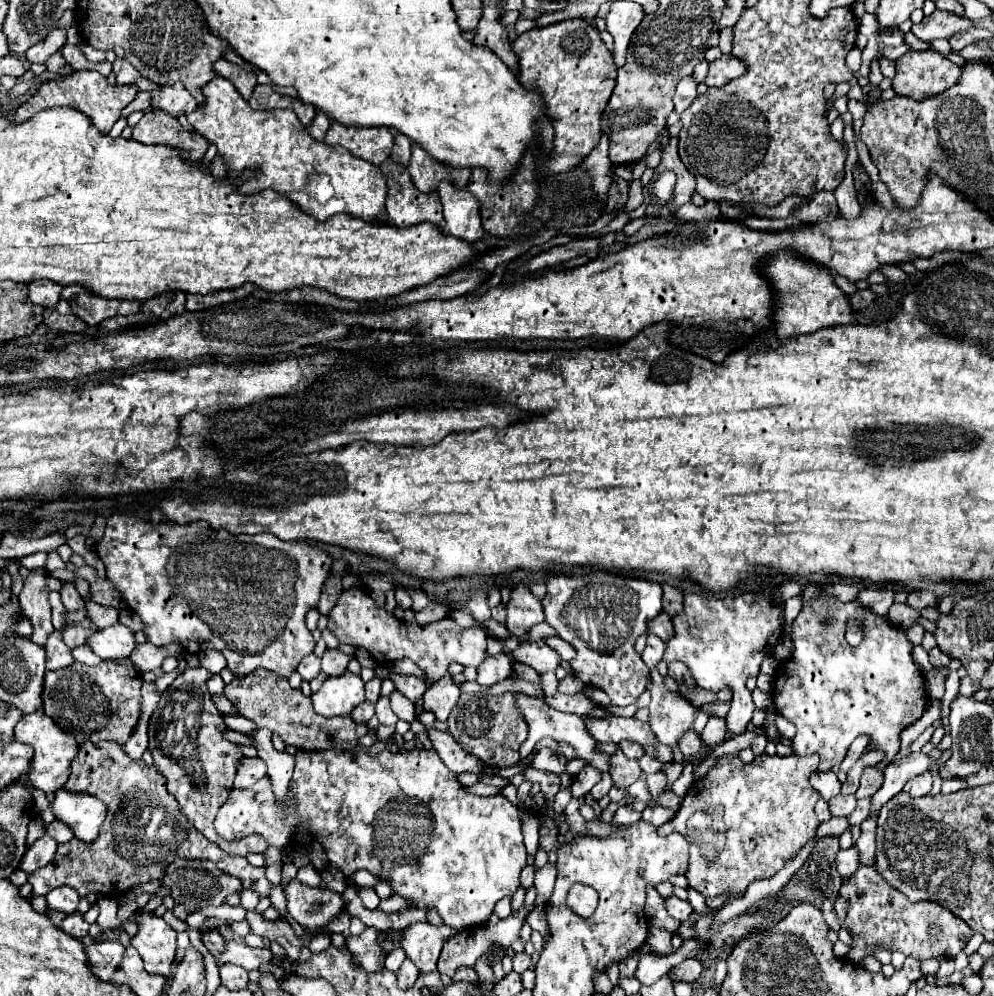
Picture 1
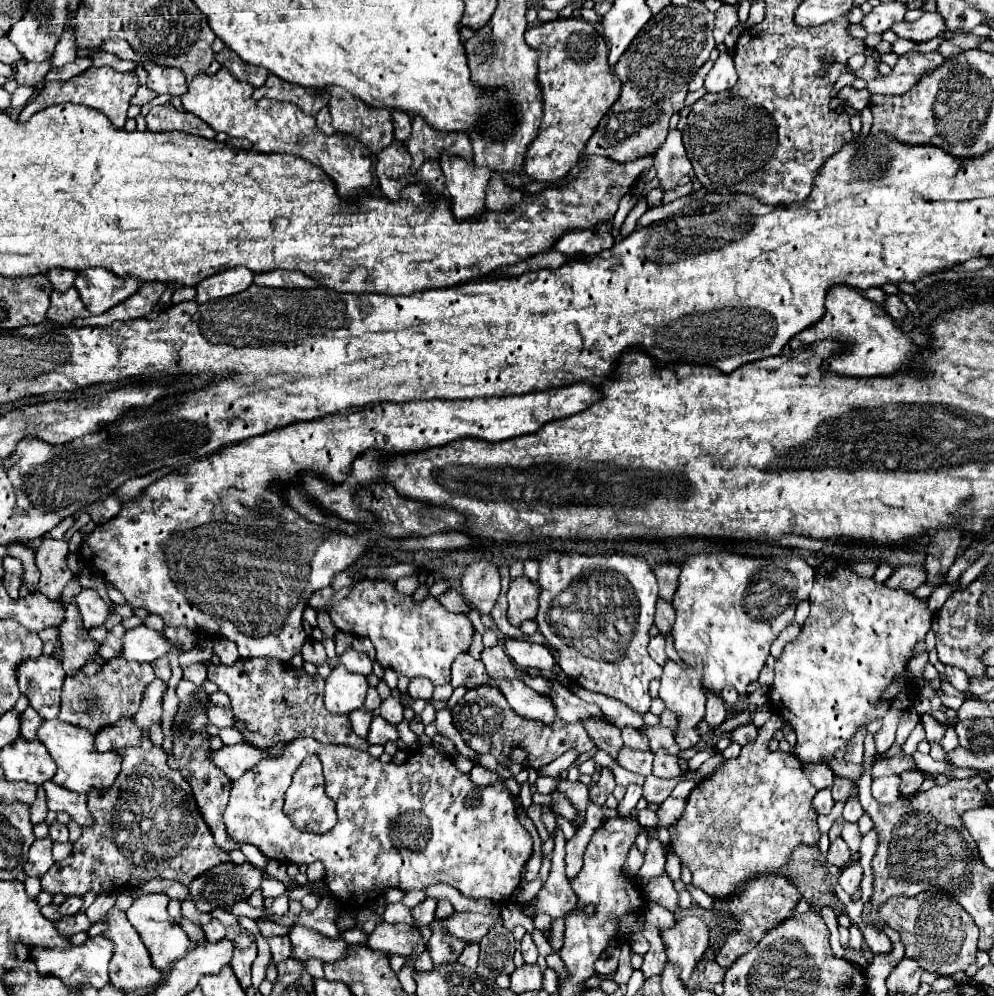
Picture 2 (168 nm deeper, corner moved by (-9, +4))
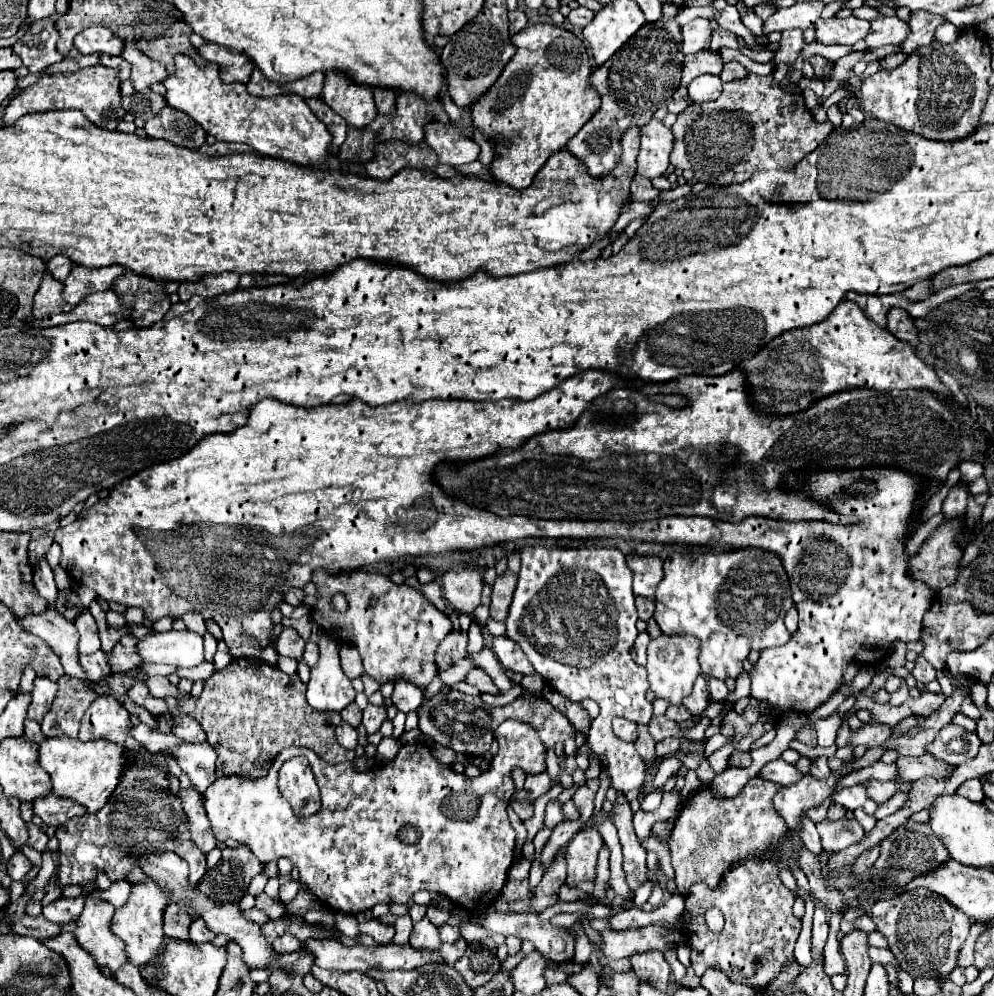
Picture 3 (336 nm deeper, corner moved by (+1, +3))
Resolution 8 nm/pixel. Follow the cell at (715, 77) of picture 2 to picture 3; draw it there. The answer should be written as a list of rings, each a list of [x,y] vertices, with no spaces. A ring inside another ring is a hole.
[[[702,74],[694,78],[686,88],[688,88],[688,98],[692,102],[710,102],[722,94],[722,80],[718,76]]]

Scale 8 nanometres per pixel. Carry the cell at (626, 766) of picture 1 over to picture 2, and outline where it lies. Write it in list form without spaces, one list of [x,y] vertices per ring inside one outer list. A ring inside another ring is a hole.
[[[592,721],[592,723],[584,723],[584,727],[586,727],[588,735],[592,737],[592,741],[596,743],[596,747],[604,749],[612,759],[618,757],[618,753],[624,747],[624,743],[622,743],[620,729],[616,725]]]

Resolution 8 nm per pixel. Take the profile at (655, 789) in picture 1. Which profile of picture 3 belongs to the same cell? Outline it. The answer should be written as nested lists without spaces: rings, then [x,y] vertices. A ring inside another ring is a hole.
[[[640,726],[638,732],[640,732],[640,734],[638,734],[634,746],[636,746],[638,754],[640,754],[644,760],[652,760],[652,758],[654,758],[654,746],[656,746],[656,740],[650,736],[648,726]]]

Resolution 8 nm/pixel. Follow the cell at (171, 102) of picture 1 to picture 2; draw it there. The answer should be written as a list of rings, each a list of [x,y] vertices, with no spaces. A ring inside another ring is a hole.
[[[152,61],[144,63],[144,69],[148,73],[148,87],[156,93],[168,93],[170,97],[182,97],[188,91],[186,77],[180,69],[174,67],[158,67]]]

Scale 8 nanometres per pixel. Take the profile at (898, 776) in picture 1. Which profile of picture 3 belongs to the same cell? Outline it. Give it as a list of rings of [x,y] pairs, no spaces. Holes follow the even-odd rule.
[[[860,784],[856,786],[844,786],[842,790],[838,790],[834,796],[832,796],[832,802],[840,804],[840,806],[846,806],[846,808],[858,808],[866,802],[866,792]]]

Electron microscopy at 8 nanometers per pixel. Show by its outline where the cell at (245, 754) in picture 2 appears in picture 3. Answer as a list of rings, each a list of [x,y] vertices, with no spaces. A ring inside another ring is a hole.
[[[182,742],[178,748],[164,750],[166,754],[172,754],[182,768],[182,772],[190,778],[194,790],[202,794],[214,780],[214,762],[216,762],[216,752],[210,748],[210,744],[192,744],[192,742]]]

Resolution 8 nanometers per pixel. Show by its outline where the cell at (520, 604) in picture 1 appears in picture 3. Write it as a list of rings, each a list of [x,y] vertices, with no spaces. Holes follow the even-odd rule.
[[[506,570],[502,576],[494,580],[492,586],[492,602],[490,602],[490,616],[494,620],[506,620],[506,612],[510,608],[510,600],[516,588],[516,574]]]

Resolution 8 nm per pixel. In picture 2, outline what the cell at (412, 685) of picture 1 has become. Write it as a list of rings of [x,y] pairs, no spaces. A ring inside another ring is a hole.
[[[414,677],[410,681],[410,687],[408,687],[408,693],[414,699],[430,699],[432,691],[434,691],[434,685],[432,685],[432,681],[428,677]]]

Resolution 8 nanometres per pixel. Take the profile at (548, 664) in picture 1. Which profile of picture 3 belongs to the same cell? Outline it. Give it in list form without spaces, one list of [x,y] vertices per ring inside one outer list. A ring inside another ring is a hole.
[[[506,636],[494,638],[492,648],[494,648],[496,658],[500,660],[500,664],[506,670],[512,670],[512,672],[522,674],[522,676],[534,674],[534,668],[530,668],[530,662],[526,660],[526,654],[520,652],[520,648],[512,640],[506,640]]]

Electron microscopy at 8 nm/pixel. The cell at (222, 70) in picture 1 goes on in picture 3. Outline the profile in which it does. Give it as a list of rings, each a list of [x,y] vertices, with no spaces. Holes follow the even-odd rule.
[[[210,42],[202,44],[198,48],[198,52],[208,62],[214,62],[220,66],[220,78],[224,82],[244,82],[246,84],[250,80],[250,74],[254,70],[254,62],[246,54],[218,46],[218,44],[210,44]]]

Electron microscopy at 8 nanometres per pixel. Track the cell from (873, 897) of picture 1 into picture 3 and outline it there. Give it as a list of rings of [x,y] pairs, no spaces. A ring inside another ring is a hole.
[[[928,888],[904,892],[894,900],[880,900],[872,906],[870,916],[876,928],[886,936],[892,954],[912,978],[948,976],[956,966],[956,954],[970,930],[970,918],[958,912],[952,904],[946,904],[942,896]]]

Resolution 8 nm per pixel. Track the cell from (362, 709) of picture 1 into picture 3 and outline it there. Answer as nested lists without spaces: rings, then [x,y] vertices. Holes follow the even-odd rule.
[[[340,724],[336,728],[336,740],[338,744],[342,744],[342,748],[348,748],[348,750],[354,750],[358,746],[358,734],[354,728],[350,728],[348,724]]]

